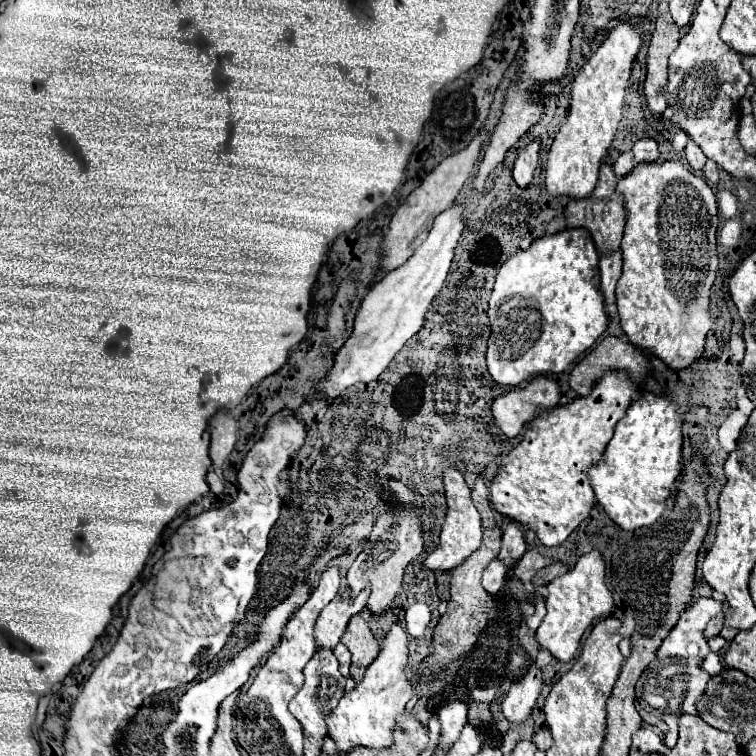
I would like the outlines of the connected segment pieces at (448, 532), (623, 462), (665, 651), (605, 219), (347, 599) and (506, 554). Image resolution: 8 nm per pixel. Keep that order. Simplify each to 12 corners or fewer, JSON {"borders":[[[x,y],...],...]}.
{"borders":[[[444,471],[448,513],[426,573],[452,571],[480,547],[464,477]],[[690,391],[644,393],[590,485],[624,531],[652,525],[680,475]],[[696,599],[636,683],[648,713],[668,725],[698,713],[710,675],[704,627],[722,611]],[[612,165],[592,197],[572,199],[568,229],[586,229],[598,253],[620,251],[626,209]],[[368,591],[336,597],[316,621],[316,649],[334,649]],[[508,523],[500,561],[518,561],[526,551],[522,529]]]}

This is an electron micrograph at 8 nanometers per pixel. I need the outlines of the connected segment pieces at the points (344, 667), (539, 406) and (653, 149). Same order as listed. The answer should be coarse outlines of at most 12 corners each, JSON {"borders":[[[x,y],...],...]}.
{"borders":[[[344,643],[334,649],[340,673],[348,677],[350,651]],[[536,377],[500,395],[492,415],[516,437],[542,411],[558,407],[556,381]],[[654,139],[632,147],[634,163],[654,163],[660,153]]]}

